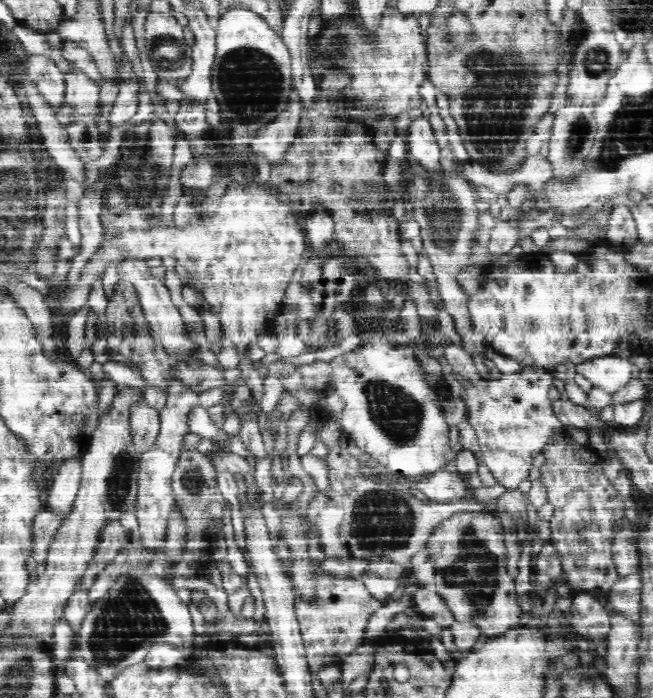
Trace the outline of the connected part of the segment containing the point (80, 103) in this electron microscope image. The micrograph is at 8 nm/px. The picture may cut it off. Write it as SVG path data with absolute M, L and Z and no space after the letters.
M69 63L69 70L65 74L65 91L68 104L75 104L79 114L90 114L92 106L99 102L100 85L94 82L80 66Z

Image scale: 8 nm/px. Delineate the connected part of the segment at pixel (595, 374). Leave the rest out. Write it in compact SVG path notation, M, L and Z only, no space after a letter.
M612 354L581 361L576 367L578 373L592 381L593 386L611 395L632 378L632 363Z

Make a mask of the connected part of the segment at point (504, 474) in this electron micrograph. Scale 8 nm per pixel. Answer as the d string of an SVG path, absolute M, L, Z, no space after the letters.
M522 368L516 374L502 373L498 379L484 379L478 376L472 380L460 378L463 386L460 400L463 400L467 407L466 420L476 431L483 462L496 475L499 484L507 489L518 488L520 482L529 476L536 454L546 448L550 442L554 442L556 434L564 432L564 426L554 411L554 404L548 399L548 389L552 386L553 379L553 372L545 368Z

